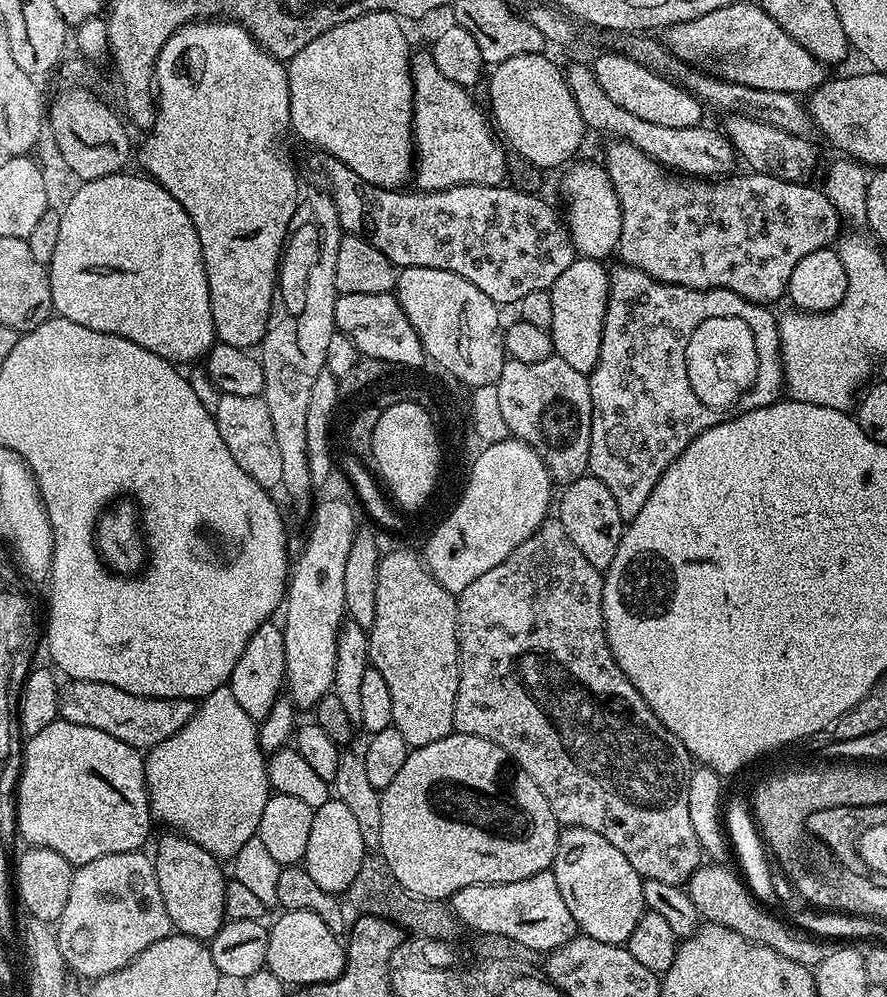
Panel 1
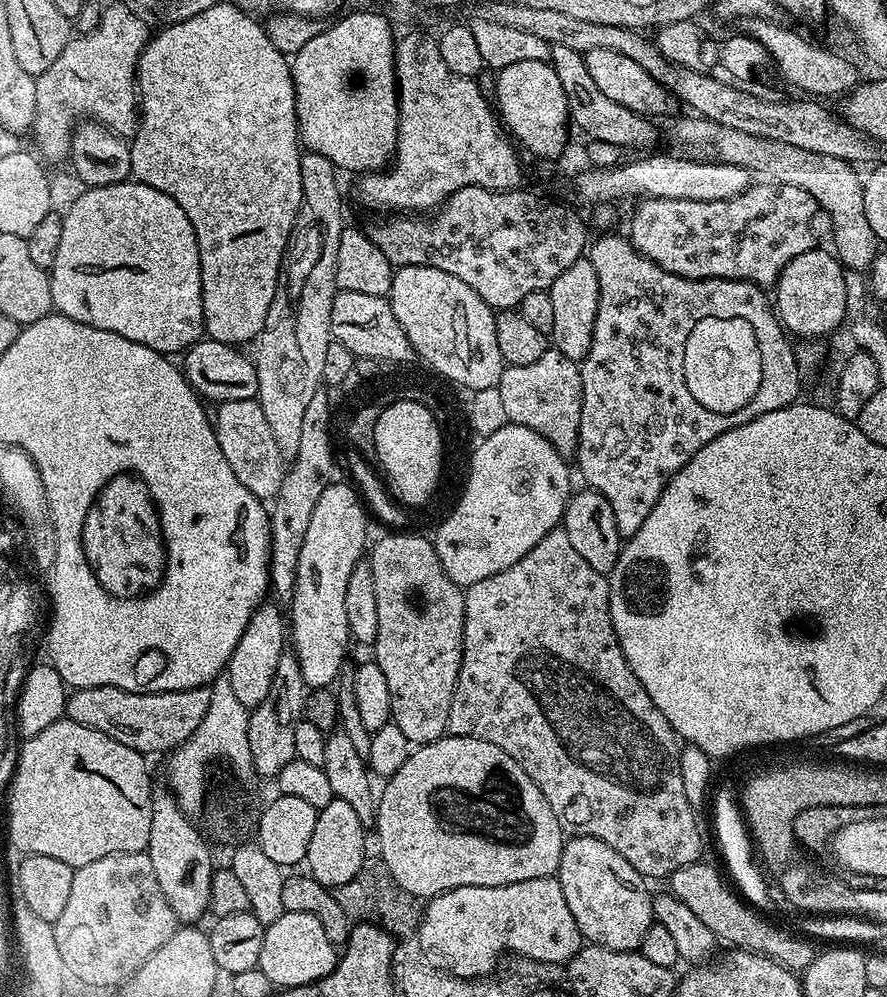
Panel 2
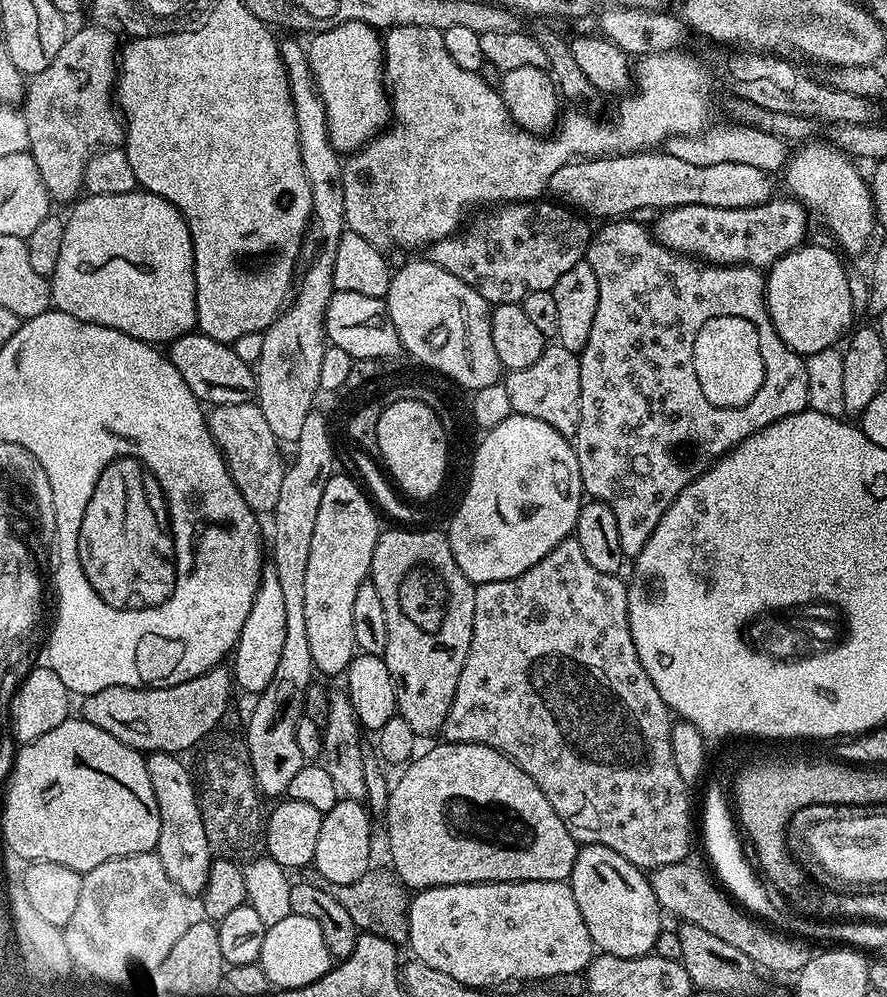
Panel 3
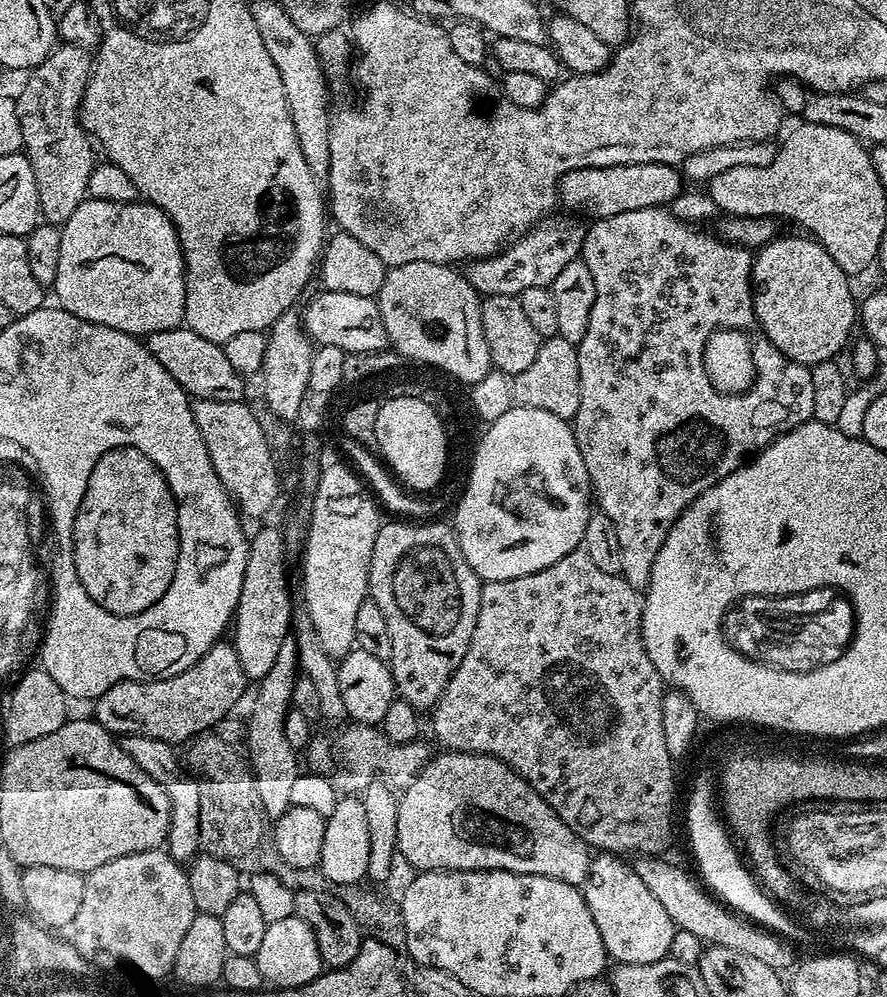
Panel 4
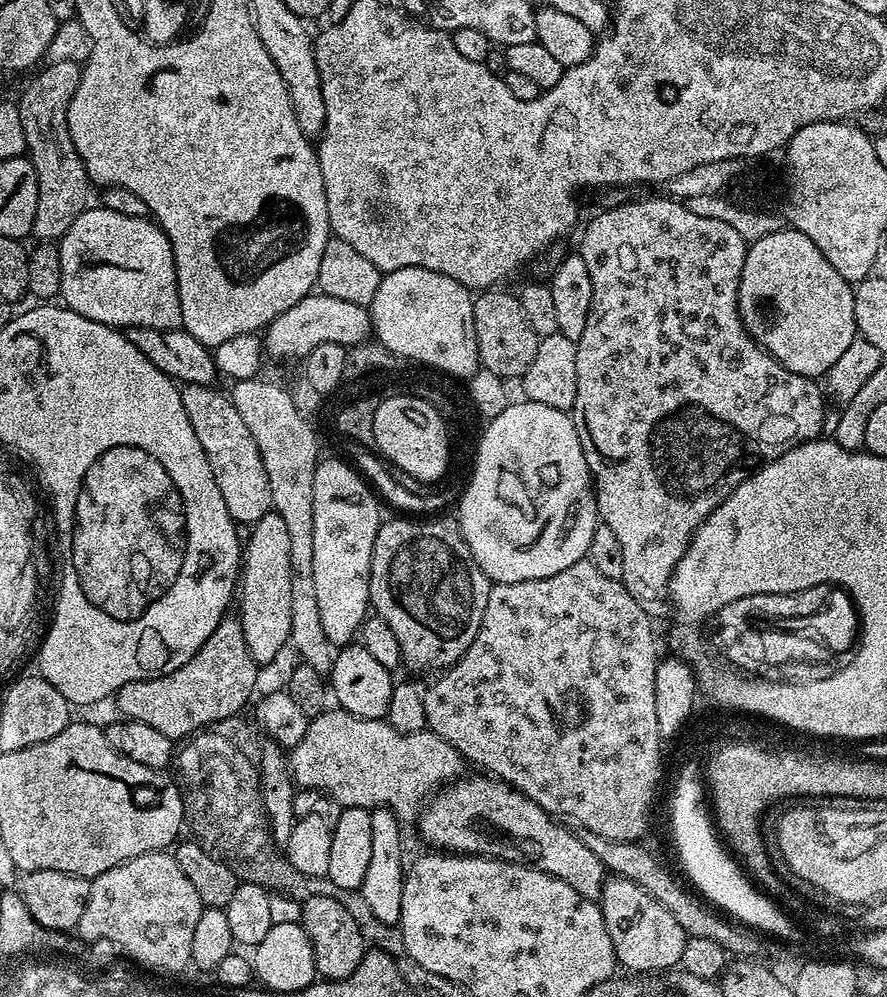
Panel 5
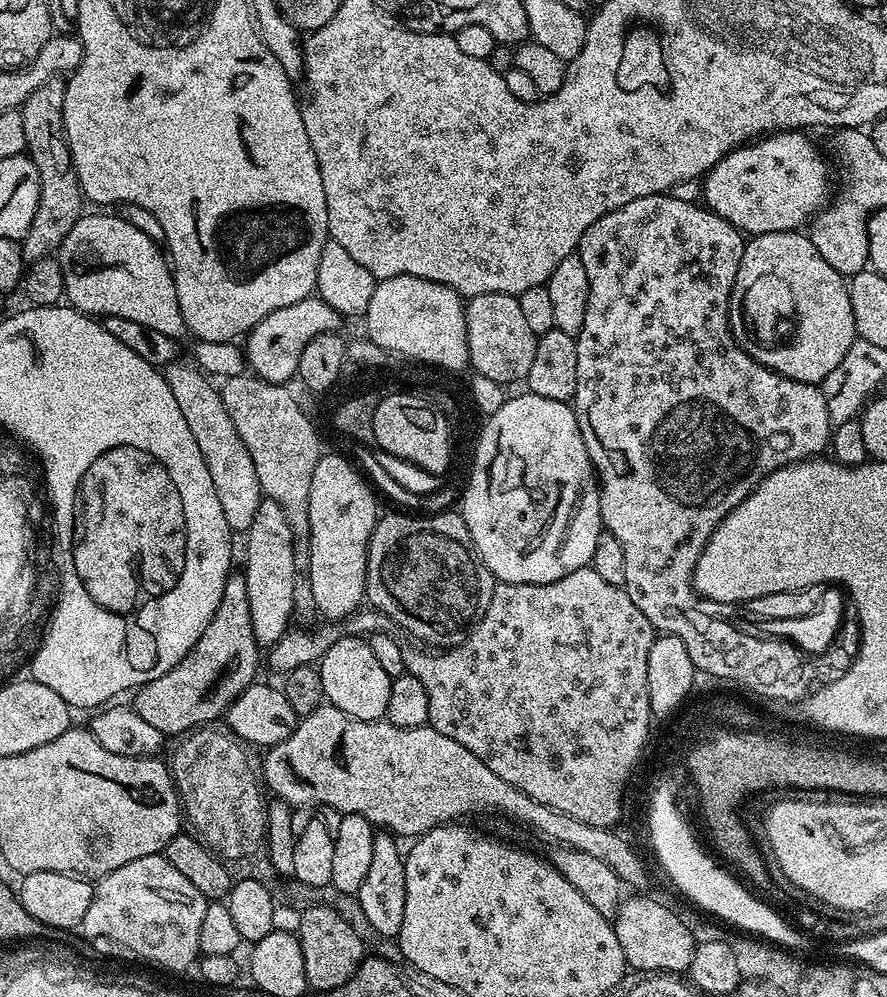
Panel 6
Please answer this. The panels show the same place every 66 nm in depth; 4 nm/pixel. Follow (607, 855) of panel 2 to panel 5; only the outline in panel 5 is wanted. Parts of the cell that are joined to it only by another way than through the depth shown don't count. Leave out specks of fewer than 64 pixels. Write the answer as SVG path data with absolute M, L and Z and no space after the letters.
M612 876L605 879L598 903L602 918L606 922L606 934L610 934L610 942L614 942L614 954L621 969L629 968L632 971L629 973L638 974L634 972L664 972L667 968L675 969L679 965L689 935L682 930L682 926L678 926L674 914L670 914L666 906L650 898L650 894L642 890L642 886L634 886L634 882L630 882L624 876Z

